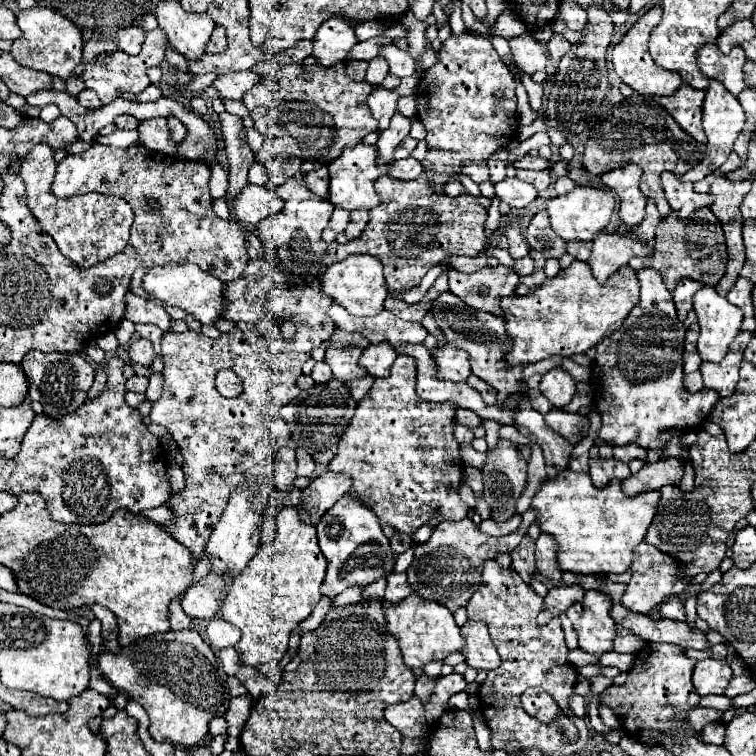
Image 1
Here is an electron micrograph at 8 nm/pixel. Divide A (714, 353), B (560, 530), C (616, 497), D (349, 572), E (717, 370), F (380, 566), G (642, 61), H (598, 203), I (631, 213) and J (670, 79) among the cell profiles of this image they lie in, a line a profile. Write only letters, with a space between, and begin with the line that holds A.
A
B C
D F
E
G J
H
I

